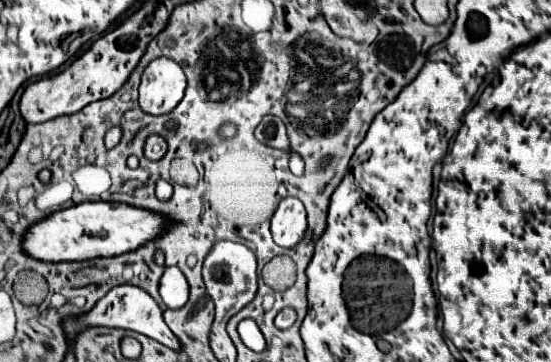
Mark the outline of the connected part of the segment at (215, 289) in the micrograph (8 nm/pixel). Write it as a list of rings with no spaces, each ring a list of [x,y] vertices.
[[[221,240],[209,250],[209,256],[203,262],[203,282],[209,298],[215,304],[213,324],[225,326],[227,320],[247,306],[257,294],[257,258],[247,246],[239,242]]]

